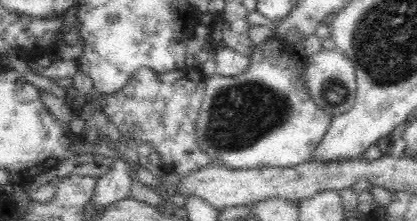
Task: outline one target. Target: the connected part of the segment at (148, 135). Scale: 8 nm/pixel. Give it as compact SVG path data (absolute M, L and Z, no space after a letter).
M140 67L127 85L113 93L104 94L101 110L105 117L122 133L124 139L132 140L134 146L147 143L149 147L155 149L161 158L162 165L169 167L167 171L173 171L173 179L176 175L185 177L192 171L211 163L196 142L195 127L204 91L205 80L200 68L189 67L188 69L173 70L160 74L149 67Z

